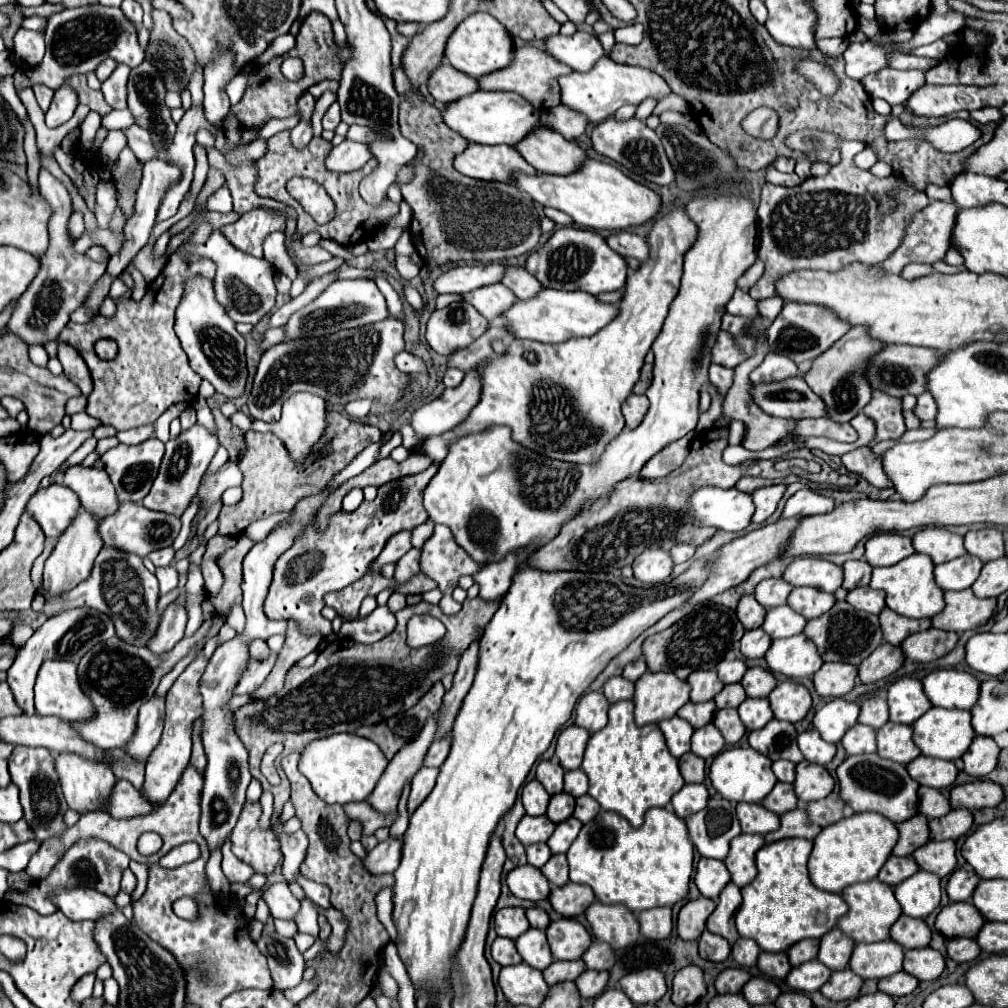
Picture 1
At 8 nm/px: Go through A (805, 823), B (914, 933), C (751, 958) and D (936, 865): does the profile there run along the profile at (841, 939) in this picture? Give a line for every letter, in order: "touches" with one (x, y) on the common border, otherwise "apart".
A: apart
B: apart
C: apart
D: apart

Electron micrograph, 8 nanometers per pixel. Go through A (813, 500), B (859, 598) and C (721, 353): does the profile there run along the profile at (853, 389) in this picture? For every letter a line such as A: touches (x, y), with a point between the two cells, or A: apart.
A: apart
B: apart
C: apart

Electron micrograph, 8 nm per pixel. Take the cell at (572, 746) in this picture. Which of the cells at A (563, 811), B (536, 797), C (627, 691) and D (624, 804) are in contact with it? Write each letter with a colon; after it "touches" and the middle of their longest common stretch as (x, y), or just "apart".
A: apart
B: apart
C: apart
D: touches (585, 750)

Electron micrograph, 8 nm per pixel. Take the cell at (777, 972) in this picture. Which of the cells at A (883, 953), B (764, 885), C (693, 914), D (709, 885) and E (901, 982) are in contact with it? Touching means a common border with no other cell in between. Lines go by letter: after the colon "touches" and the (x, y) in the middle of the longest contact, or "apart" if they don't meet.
A: apart
B: touches (773, 952)
C: apart
D: apart
E: apart

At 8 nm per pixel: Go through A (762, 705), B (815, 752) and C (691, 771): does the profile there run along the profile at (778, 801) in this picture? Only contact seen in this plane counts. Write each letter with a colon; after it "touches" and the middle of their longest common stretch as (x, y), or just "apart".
A: apart
B: apart
C: apart

